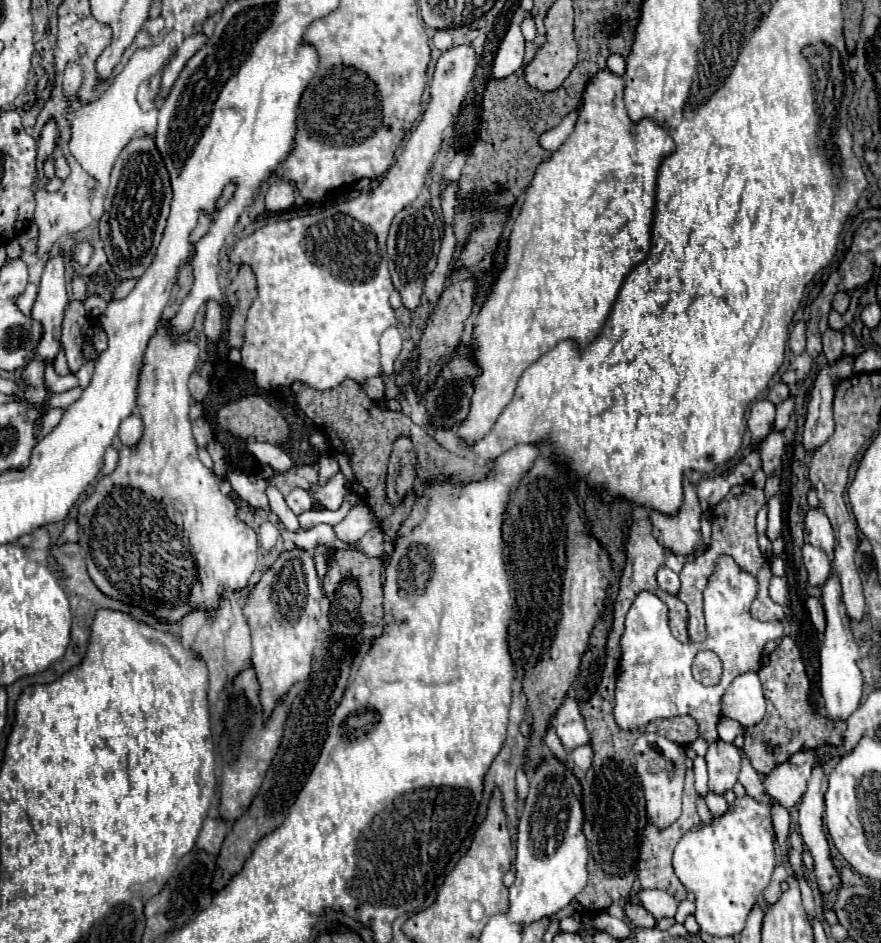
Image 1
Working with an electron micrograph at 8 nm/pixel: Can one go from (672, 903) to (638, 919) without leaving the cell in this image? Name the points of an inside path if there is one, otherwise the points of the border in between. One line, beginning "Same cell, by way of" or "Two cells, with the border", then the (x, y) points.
Two cells, with the border (624, 902), (633, 905), (643, 906), (657, 921)

